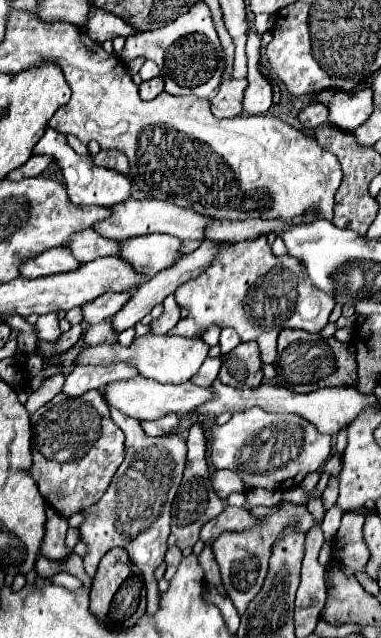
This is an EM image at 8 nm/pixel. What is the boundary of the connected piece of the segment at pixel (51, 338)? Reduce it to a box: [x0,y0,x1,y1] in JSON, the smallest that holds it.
[35,313,61,343]

